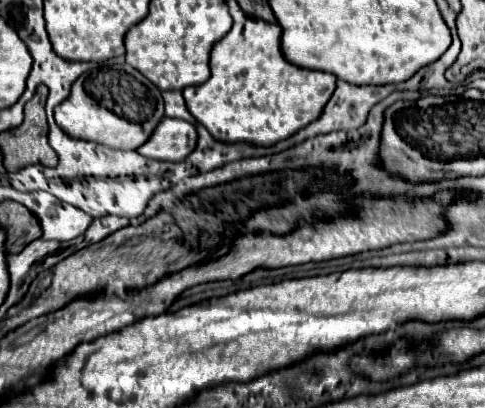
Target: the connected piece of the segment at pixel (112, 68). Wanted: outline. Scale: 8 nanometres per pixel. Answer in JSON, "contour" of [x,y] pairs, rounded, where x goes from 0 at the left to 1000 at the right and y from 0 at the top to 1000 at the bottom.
{"contour":[[[216,152],[171,176],[134,250],[113,265],[113,299],[151,338],[192,343],[229,363],[278,368],[336,289],[332,221],[258,152]]]}

